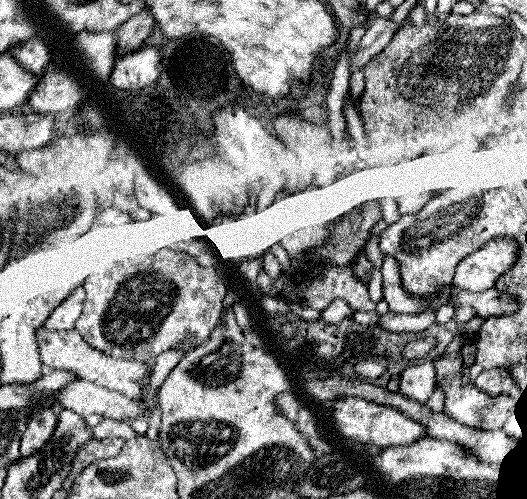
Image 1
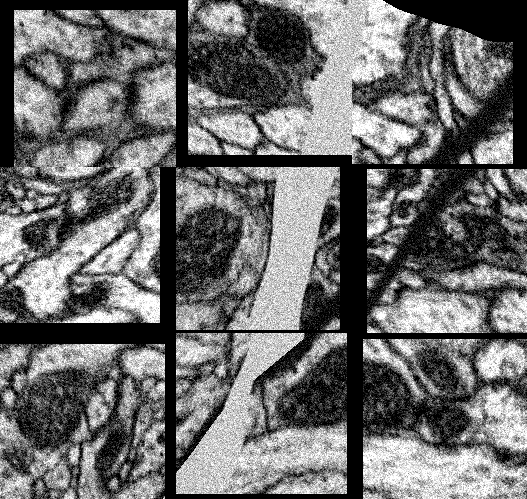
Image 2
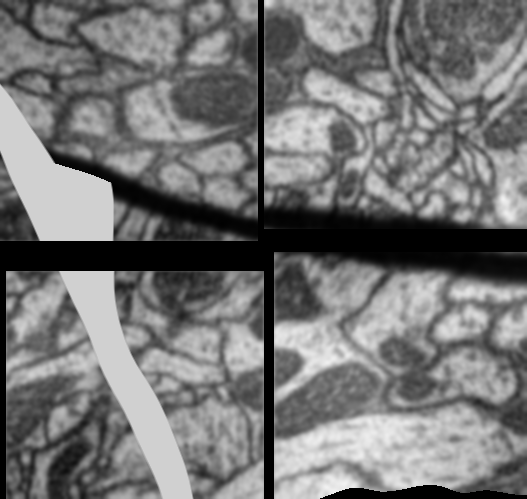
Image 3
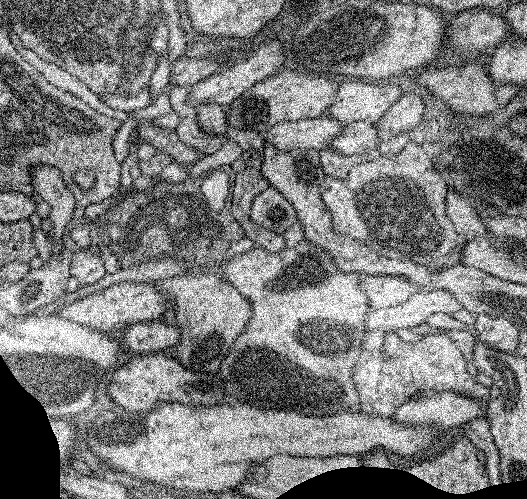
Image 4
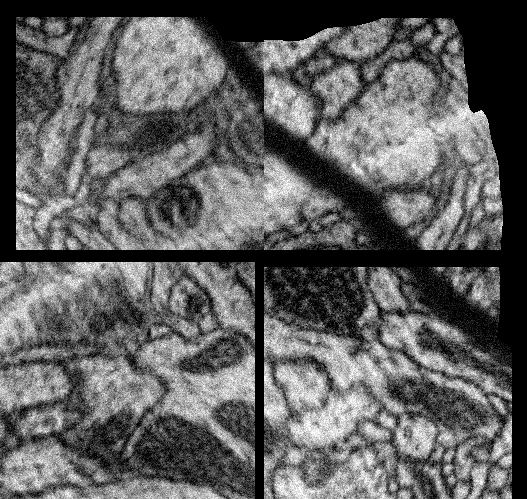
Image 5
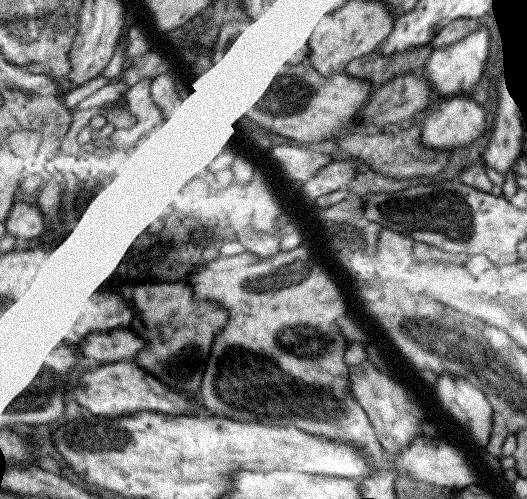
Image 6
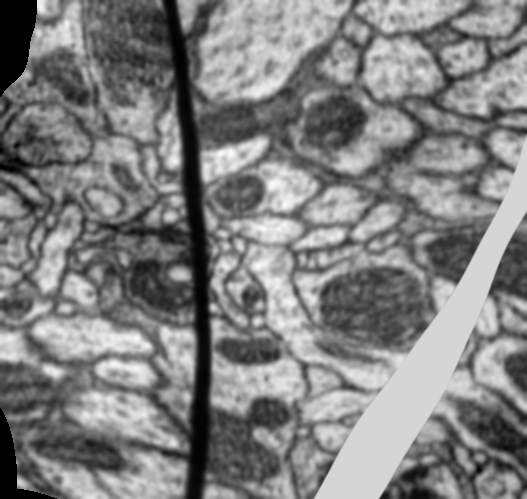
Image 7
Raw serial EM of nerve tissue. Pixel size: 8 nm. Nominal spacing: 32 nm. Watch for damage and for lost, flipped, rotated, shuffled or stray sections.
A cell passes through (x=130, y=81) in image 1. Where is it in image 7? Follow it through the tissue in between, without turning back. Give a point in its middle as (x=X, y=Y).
(x=342, y=63)

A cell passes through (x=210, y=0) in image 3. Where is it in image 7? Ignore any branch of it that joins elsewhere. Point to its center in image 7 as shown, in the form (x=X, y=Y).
(x=355, y=29)

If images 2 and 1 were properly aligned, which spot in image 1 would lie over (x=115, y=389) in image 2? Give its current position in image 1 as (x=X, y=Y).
(x=56, y=423)

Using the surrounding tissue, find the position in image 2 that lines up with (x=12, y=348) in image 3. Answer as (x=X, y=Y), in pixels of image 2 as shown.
(x=16, y=309)

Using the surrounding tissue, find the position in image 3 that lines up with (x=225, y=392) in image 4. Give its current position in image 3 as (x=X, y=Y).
(x=393, y=398)

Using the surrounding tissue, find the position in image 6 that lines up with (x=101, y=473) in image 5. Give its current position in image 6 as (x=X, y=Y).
(x=189, y=404)

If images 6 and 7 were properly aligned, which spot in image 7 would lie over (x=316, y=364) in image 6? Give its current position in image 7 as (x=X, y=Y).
(x=278, y=432)

